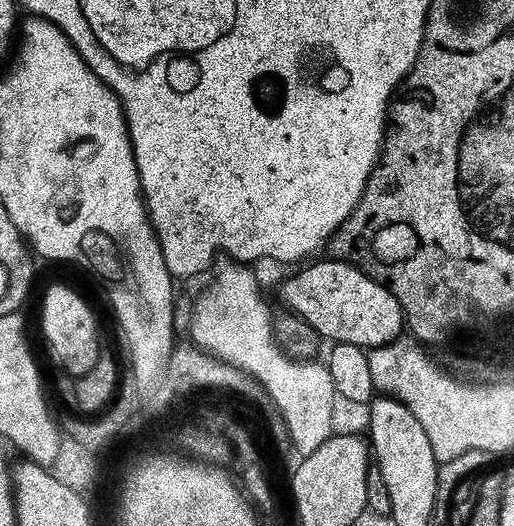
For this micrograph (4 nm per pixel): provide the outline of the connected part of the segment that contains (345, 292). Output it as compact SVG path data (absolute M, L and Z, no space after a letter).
M338 258L312 261L311 266L289 277L279 288L282 302L322 338L332 343L380 348L391 344L405 328L403 308L396 296L367 273Z

